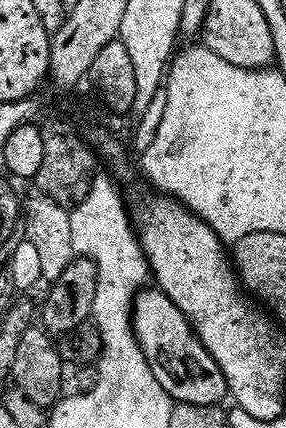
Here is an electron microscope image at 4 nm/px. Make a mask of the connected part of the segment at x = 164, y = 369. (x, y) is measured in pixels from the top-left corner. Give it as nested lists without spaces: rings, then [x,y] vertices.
[[[149,287],[137,294],[133,302],[133,332],[137,335],[137,343],[145,353],[145,358],[149,360],[155,379],[169,392],[174,402],[182,405],[221,405],[224,397],[230,396],[229,384],[223,371],[197,338],[183,311],[179,311],[179,307],[175,307],[172,299],[160,289]]]

